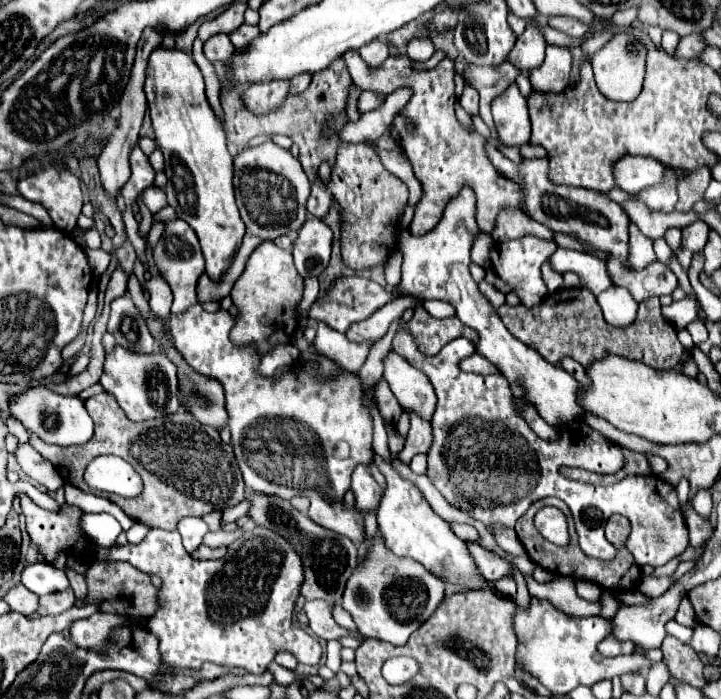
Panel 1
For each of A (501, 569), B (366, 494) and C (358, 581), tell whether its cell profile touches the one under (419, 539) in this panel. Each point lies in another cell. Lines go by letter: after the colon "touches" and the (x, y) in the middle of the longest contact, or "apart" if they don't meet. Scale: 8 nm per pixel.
A: touches (476, 563)
B: touches (379, 501)
C: touches (399, 555)

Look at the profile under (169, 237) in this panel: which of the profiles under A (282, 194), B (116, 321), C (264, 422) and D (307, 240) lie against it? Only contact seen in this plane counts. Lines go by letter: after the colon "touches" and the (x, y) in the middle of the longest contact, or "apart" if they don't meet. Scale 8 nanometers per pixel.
A: touches (196, 285)
B: apart
C: touches (184, 311)
D: apart

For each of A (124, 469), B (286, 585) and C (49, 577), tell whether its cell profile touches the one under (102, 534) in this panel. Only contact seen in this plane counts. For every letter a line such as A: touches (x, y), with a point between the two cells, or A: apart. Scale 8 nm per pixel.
A: apart
B: touches (101, 545)
C: apart

